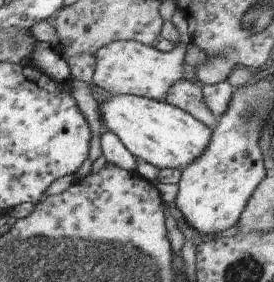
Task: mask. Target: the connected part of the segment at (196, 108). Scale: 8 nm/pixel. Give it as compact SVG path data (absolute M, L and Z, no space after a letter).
M195 78L183 79L180 83L175 84L164 100L191 113L203 124L209 124L211 128L215 127L216 116L205 102L204 85Z

